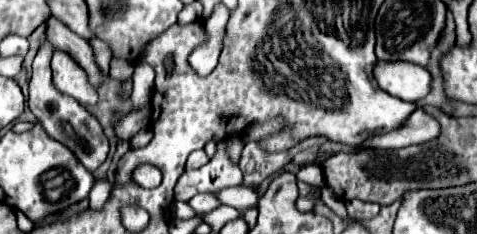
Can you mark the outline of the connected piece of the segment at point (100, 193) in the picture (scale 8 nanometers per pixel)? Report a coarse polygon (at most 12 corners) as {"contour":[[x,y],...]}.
{"contour":[[107,180],[91,190],[89,202],[93,210],[101,210],[109,200],[111,184]]}

